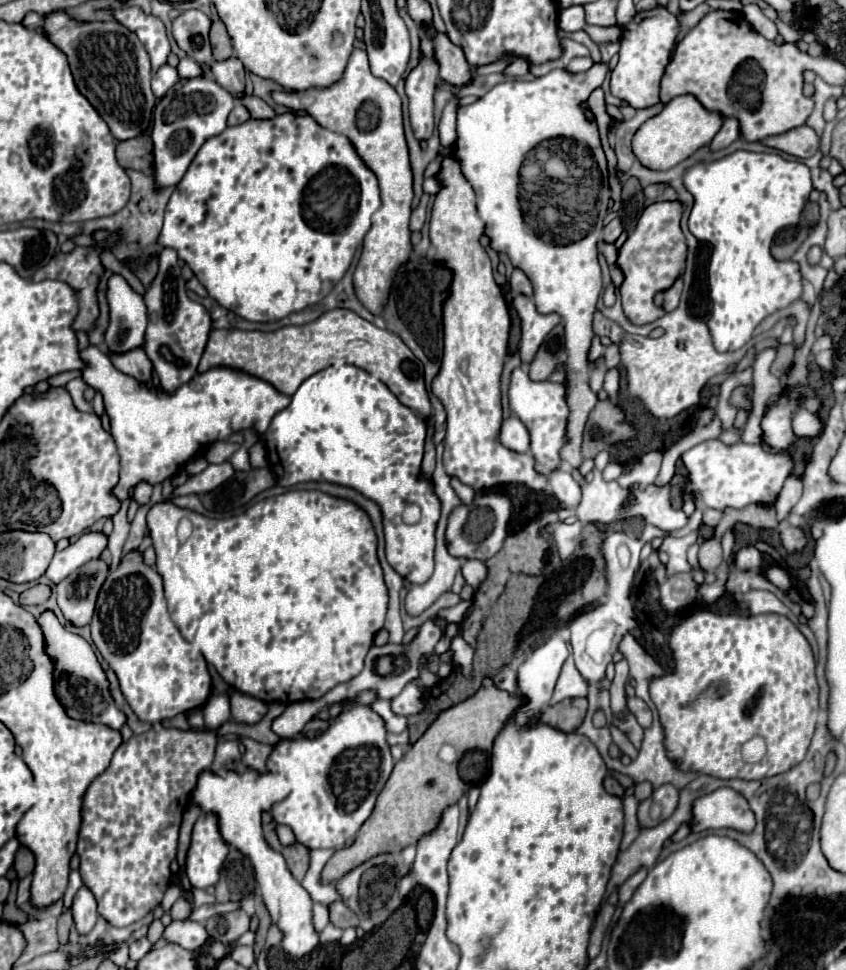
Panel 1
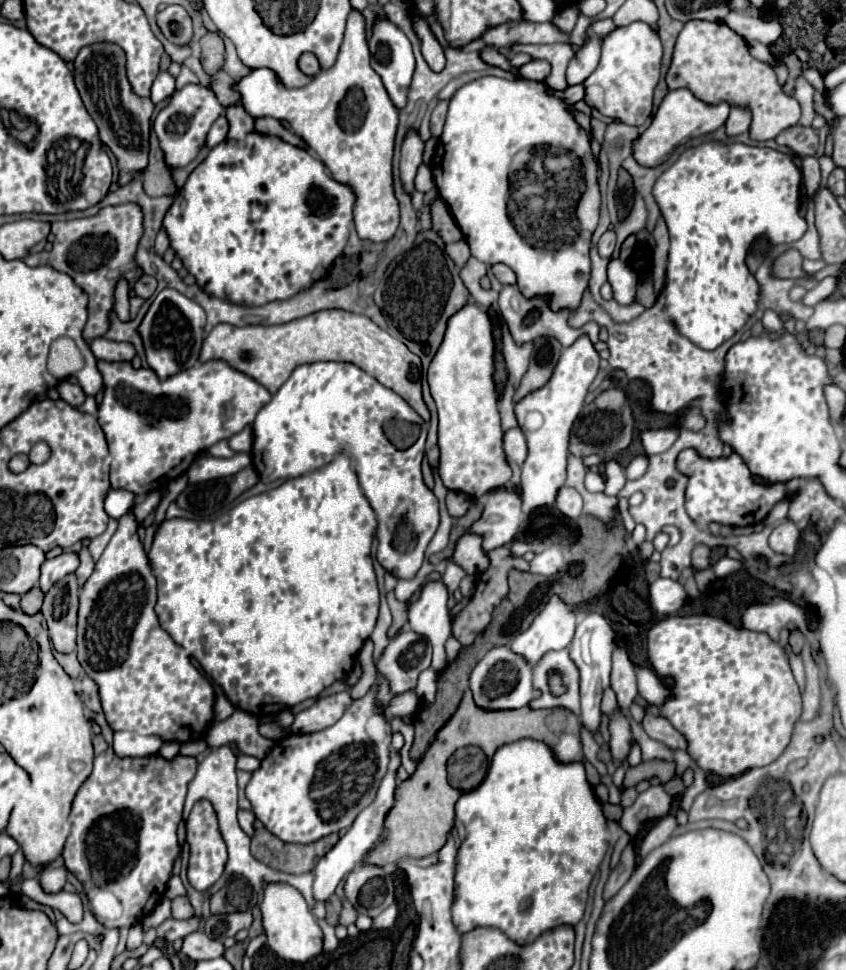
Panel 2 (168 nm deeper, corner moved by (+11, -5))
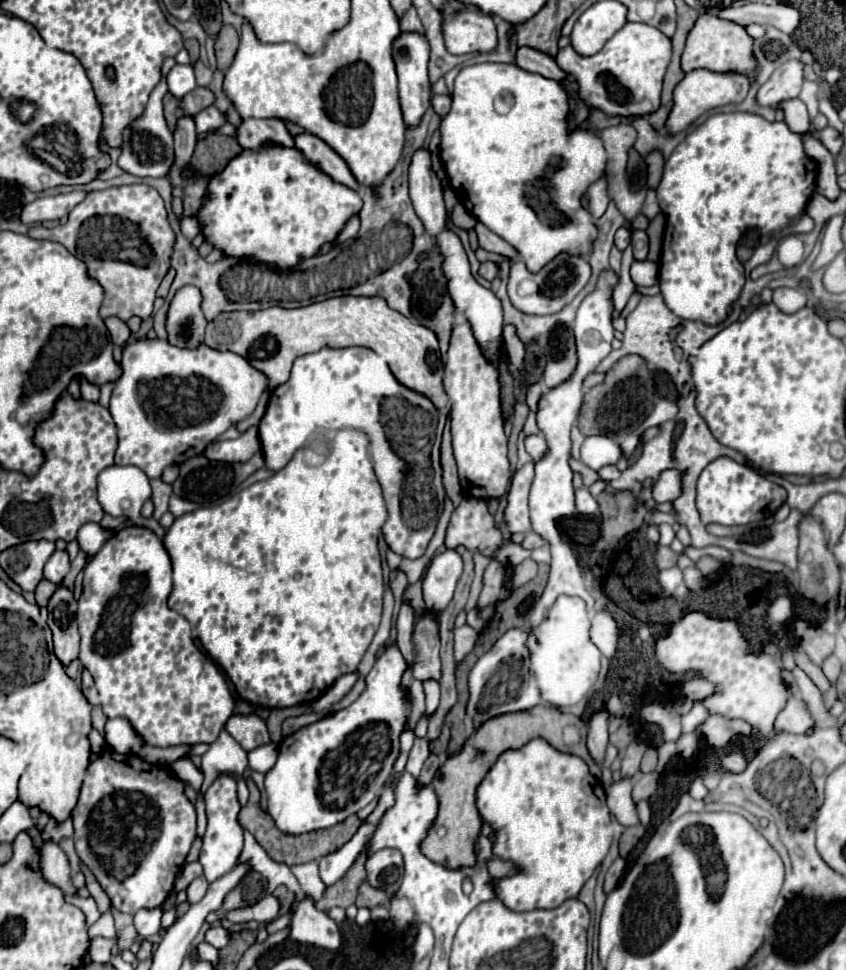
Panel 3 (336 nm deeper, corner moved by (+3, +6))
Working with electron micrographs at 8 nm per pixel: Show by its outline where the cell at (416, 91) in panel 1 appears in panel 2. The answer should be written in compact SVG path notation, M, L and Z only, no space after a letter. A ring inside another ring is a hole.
M408 130L402 142L402 156L400 156L400 176L404 182L406 192L414 192L414 176L416 168L422 164L424 142L418 136L418 130Z

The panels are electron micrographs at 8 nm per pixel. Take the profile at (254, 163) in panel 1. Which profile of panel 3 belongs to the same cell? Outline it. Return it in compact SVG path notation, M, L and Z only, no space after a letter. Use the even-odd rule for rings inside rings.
M266 145L260 151L246 149L238 157L234 157L228 167L212 179L210 183L212 197L204 201L200 211L200 221L204 223L206 239L222 249L228 257L250 257L254 261L272 263L280 269L294 269L302 259L314 257L326 241L334 241L344 223L362 209L362 199L356 191L346 185L336 185L330 177L324 177L314 165L304 161L298 149L274 147ZM324 209L324 215L318 211Z

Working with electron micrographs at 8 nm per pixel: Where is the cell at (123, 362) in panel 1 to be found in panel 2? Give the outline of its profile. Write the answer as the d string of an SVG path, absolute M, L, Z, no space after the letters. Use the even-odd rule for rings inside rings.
M96 338L90 342L96 358L106 362L130 362L134 358L134 348L126 342L112 342L106 338Z

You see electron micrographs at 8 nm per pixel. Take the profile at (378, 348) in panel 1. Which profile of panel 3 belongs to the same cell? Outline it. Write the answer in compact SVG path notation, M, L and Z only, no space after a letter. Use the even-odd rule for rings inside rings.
M332 297L300 309L270 307L256 313L220 313L208 323L204 343L212 349L242 355L252 367L268 377L270 389L288 381L292 363L300 355L316 353L322 347L368 347L384 357L390 371L404 387L422 393L438 409L448 405L448 395L442 387L444 365L436 333L390 309L382 297Z

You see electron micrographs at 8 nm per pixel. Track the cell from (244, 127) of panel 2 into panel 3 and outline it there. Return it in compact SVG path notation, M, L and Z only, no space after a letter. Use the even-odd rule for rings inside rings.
M248 119L238 127L238 143L244 149L262 149L272 143L278 147L294 147L294 137L286 125L276 119Z

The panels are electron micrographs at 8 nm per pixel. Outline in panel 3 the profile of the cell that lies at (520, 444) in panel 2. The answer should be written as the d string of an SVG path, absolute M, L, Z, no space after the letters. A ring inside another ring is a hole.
M530 435L526 439L526 451L532 455L534 461L540 461L548 453L548 445L544 435Z

